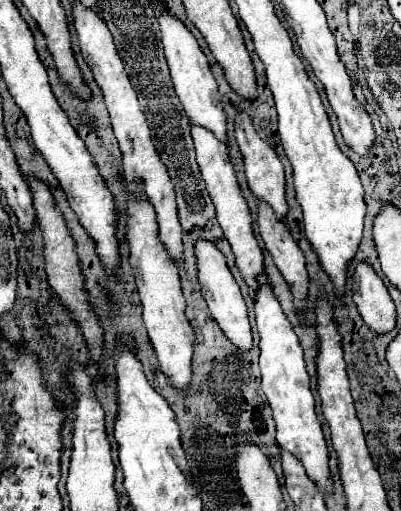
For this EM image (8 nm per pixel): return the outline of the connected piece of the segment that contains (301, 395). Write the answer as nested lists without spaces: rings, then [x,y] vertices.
[[[267,273],[257,275],[257,289],[253,295],[255,301],[255,323],[259,331],[259,367],[263,375],[263,391],[269,399],[269,405],[273,409],[273,419],[277,423],[277,443],[281,449],[287,449],[293,453],[305,467],[307,475],[323,489],[331,489],[329,481],[329,469],[327,469],[327,445],[323,439],[321,423],[315,415],[315,401],[309,389],[309,375],[305,371],[303,361],[303,349],[299,345],[299,339],[293,331],[293,325],[289,323],[285,311],[281,309],[273,285],[267,277]]]

